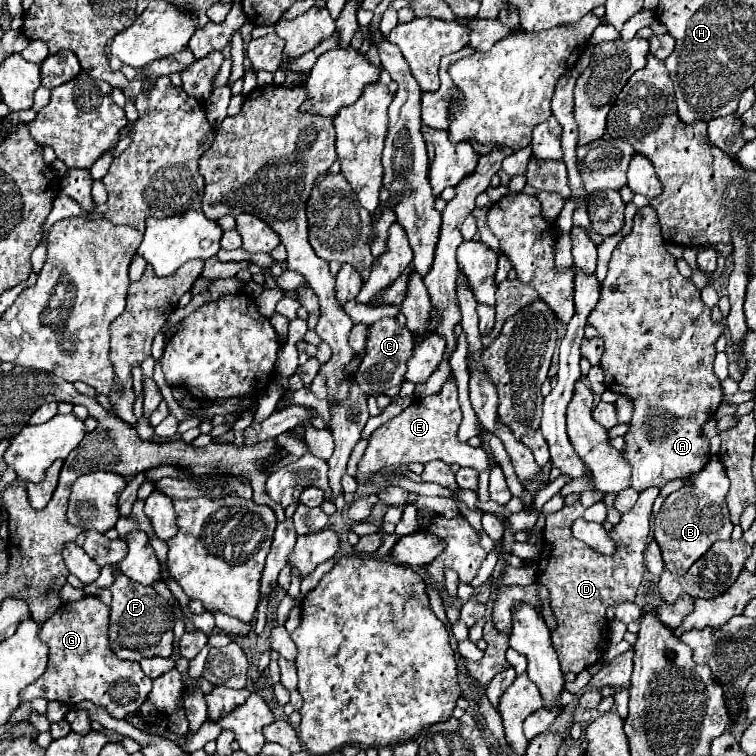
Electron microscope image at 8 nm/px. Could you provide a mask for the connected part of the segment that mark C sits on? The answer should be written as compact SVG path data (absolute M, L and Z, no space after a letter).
M382 318L378 322L374 322L370 326L370 336L368 336L368 344L366 344L366 356L358 368L356 374L356 382L360 384L362 392L370 394L382 394L384 390L392 388L392 386L400 386L404 382L404 374L406 374L406 362L412 356L416 342L414 336L408 328L400 326L398 320L394 318Z

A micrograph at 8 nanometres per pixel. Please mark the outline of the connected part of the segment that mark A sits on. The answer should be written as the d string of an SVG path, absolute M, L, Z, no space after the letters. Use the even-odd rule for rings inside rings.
M640 208L634 216L632 232L614 248L608 276L600 290L600 302L590 312L588 322L604 338L600 368L606 388L634 402L634 418L630 422L630 432L624 436L626 450L622 452L632 466L632 488L638 492L650 486L662 488L670 480L700 472L710 460L702 424L716 414L722 400L720 380L712 372L712 362L716 356L714 344L724 334L724 324L710 318L710 308L700 300L700 290L678 272L676 258L666 250L666 242L660 238L654 208Z

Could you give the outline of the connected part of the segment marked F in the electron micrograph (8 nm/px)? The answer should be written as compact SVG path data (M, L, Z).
M118 574L112 590L112 608L110 608L110 648L116 652L122 660L136 660L162 656L172 656L172 626L174 626L174 614L170 604L156 594L152 586L142 586L134 580L130 580L124 574Z

